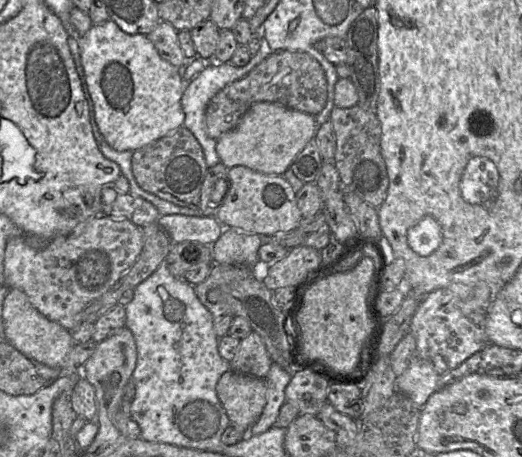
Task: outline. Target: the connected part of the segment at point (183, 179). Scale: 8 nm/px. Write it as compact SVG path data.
M184 125L156 142L133 152L132 170L145 191L179 206L199 208L200 192L208 166L203 149Z

